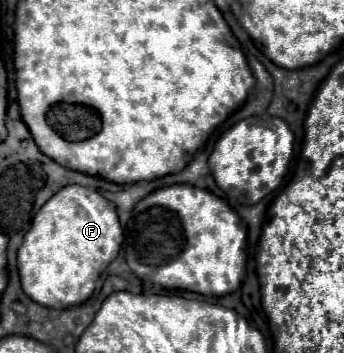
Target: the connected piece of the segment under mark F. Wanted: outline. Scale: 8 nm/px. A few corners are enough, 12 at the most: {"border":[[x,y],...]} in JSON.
{"border":[[62,187],[18,247],[32,301],[84,303],[122,227],[90,187]]}

